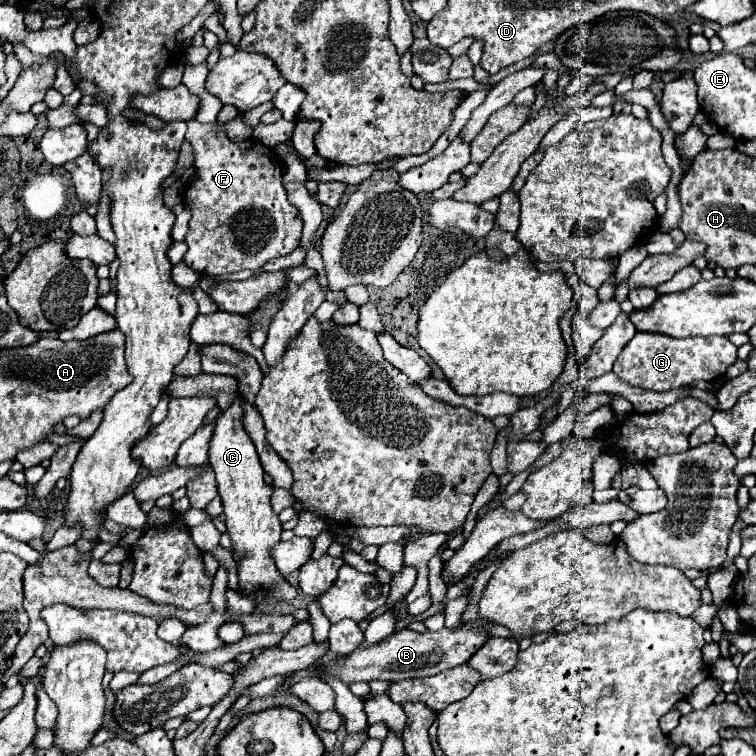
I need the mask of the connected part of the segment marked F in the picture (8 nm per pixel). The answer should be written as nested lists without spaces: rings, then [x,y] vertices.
[[[196,119],[188,121],[186,139],[192,145],[196,169],[194,179],[184,187],[182,193],[186,207],[190,207],[192,211],[190,227],[184,239],[184,243],[188,245],[188,253],[184,255],[186,265],[200,275],[236,273],[242,269],[256,271],[270,259],[292,253],[300,245],[302,217],[300,211],[288,201],[286,189],[282,185],[282,162],[275,151],[256,139],[234,143],[226,137],[226,131],[220,123],[202,125]]]

